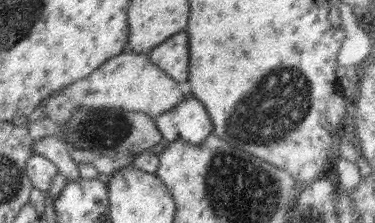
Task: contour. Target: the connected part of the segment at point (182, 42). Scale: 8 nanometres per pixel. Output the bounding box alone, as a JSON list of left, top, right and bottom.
[149,32,189,82]

